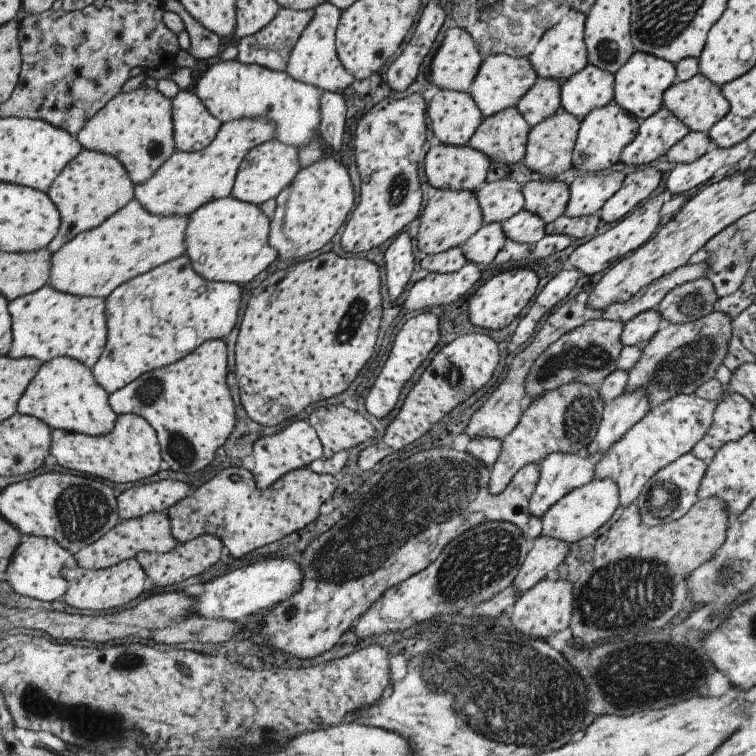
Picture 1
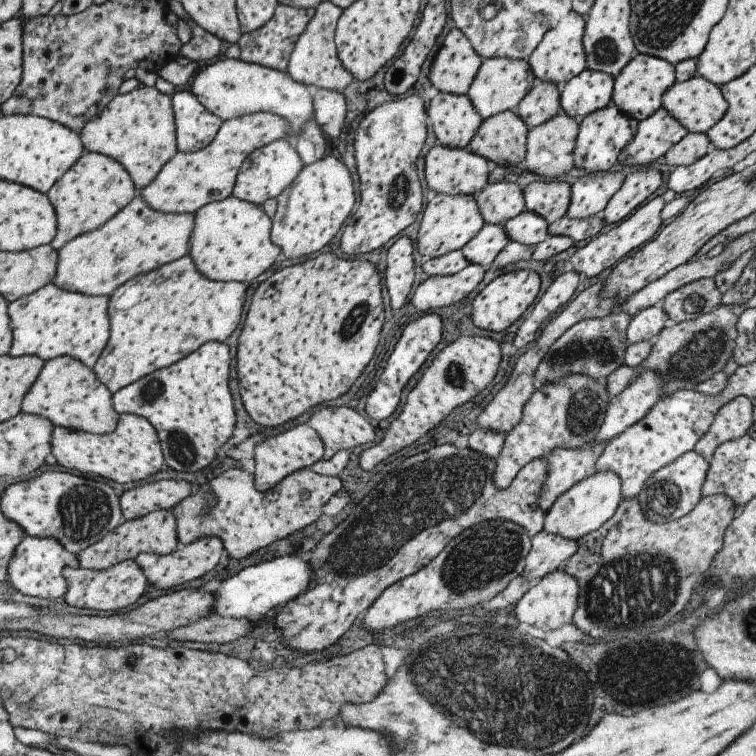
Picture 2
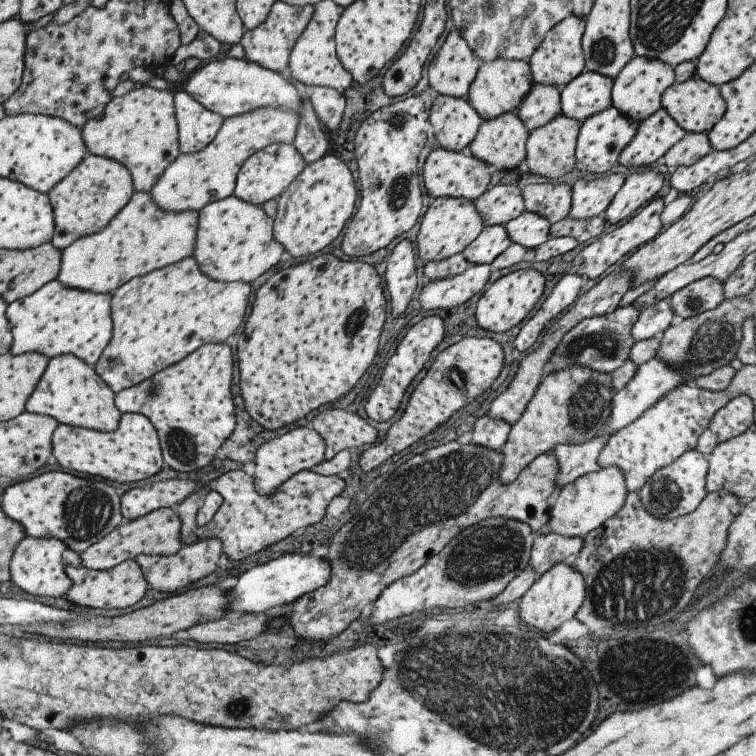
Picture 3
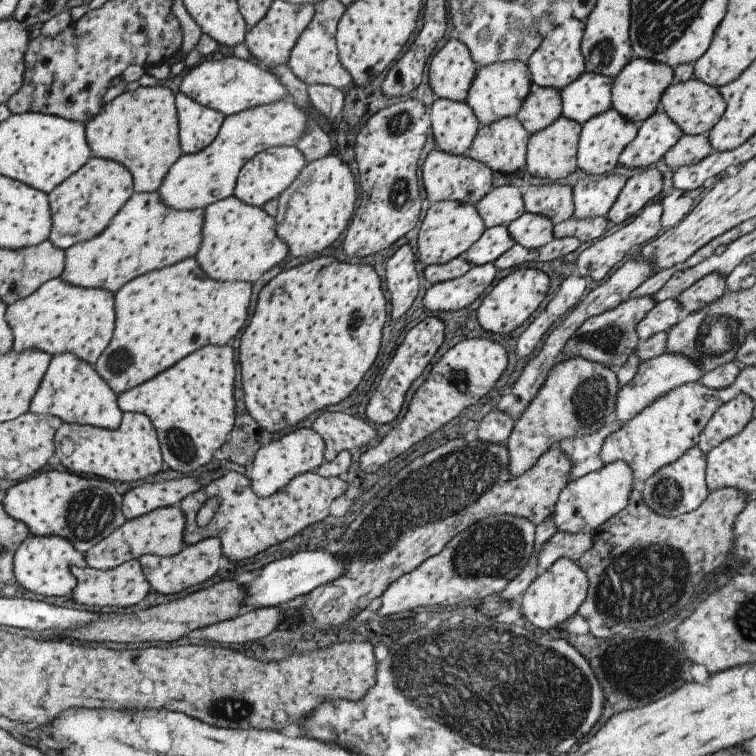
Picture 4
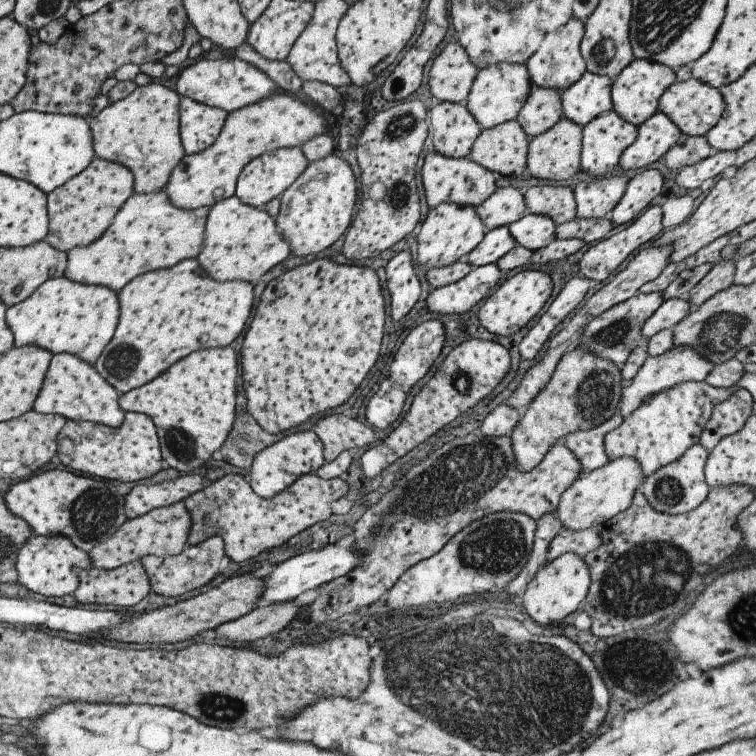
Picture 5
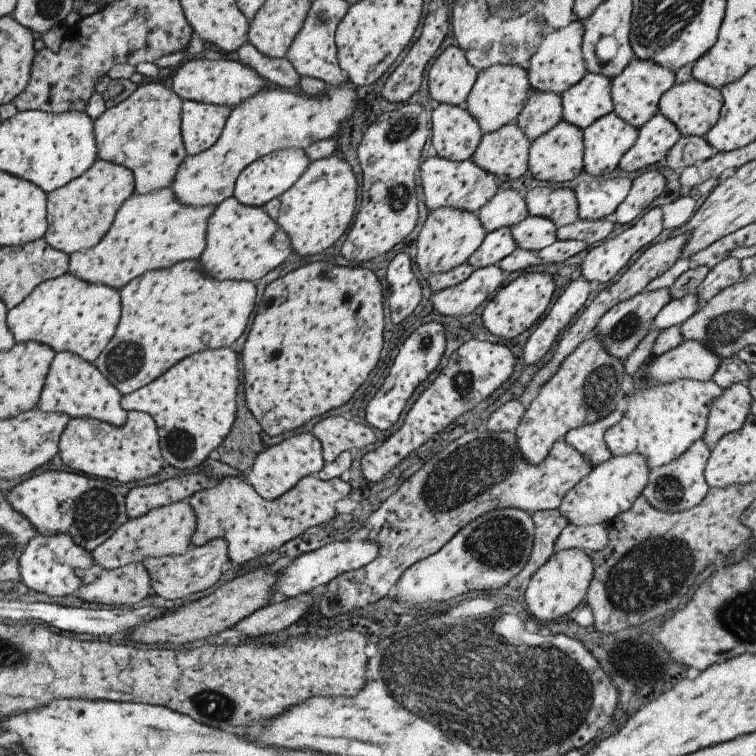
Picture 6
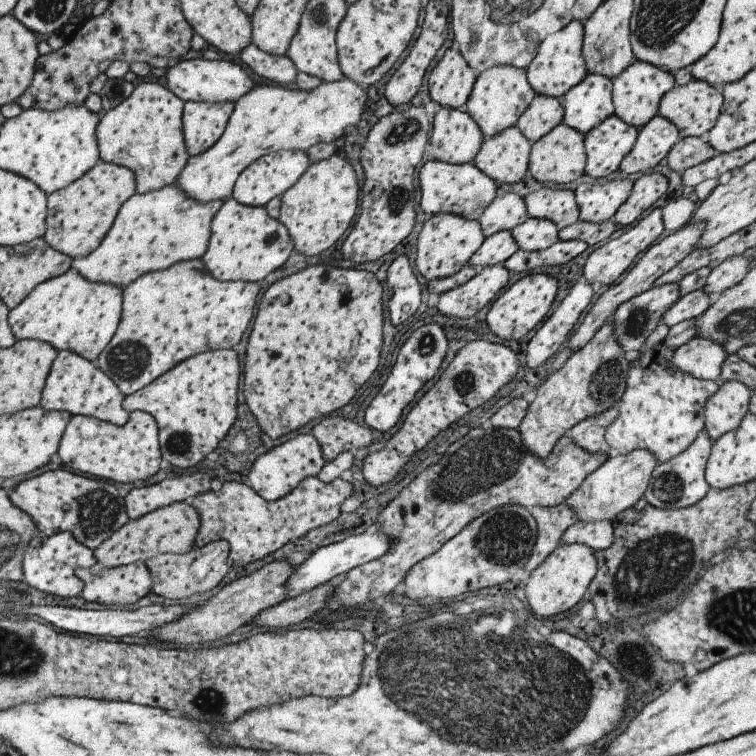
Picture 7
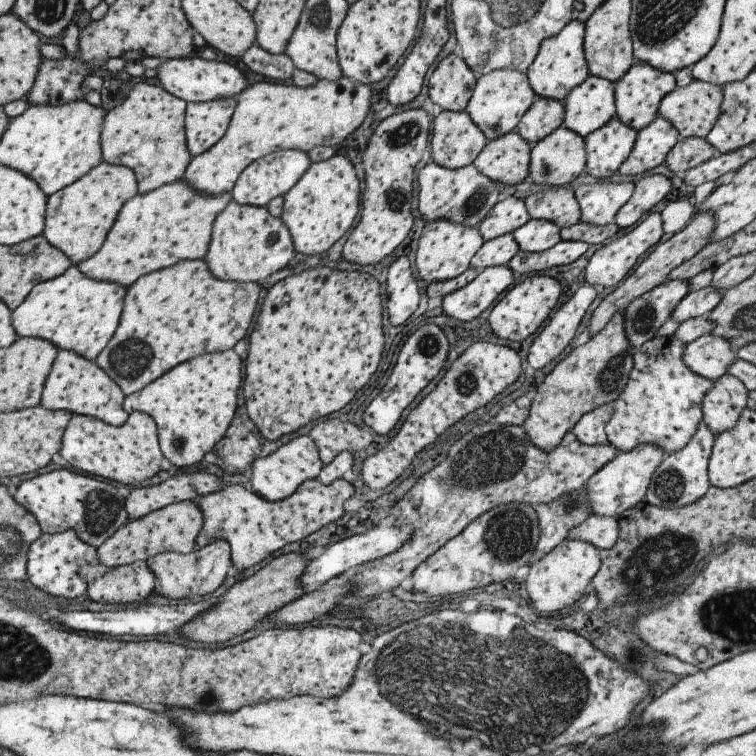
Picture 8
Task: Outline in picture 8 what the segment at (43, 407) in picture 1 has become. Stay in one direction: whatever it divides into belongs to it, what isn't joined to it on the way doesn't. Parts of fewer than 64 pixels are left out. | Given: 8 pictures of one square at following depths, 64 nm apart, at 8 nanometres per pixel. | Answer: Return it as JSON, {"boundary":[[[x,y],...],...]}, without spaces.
{"boundary":[[[59,349],[42,387],[40,406],[51,411],[66,410],[72,415],[97,418],[101,422],[119,427],[126,422],[128,416],[122,410],[123,398],[117,384],[93,361],[69,350]]]}

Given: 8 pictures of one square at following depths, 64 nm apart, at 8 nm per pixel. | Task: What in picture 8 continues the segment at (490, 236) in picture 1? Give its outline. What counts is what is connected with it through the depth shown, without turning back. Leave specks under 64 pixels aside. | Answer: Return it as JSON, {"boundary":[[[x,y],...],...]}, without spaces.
{"boundary":[[[511,233],[501,234],[497,238],[487,240],[469,262],[469,267],[482,271],[491,266],[507,265],[507,262],[517,254],[519,248]]]}

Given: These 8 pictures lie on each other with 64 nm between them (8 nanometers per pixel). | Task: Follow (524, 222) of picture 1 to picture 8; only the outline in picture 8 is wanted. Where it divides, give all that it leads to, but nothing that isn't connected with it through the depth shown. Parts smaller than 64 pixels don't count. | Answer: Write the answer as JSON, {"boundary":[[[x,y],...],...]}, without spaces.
{"boundary":[[[530,219],[511,232],[519,251],[544,252],[560,242],[560,230],[550,221]]]}

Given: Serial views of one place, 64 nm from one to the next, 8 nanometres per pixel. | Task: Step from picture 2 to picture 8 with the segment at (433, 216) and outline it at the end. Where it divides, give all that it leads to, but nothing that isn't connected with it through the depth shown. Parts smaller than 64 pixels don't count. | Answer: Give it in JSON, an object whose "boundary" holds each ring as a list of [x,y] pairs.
{"boundary":[[[443,218],[427,221],[419,236],[417,250],[415,250],[413,262],[415,270],[417,270],[419,278],[428,285],[431,282],[450,280],[459,276],[463,270],[467,270],[473,254],[479,250],[481,244],[483,244],[483,240],[475,226],[461,226],[461,224],[443,220]]]}

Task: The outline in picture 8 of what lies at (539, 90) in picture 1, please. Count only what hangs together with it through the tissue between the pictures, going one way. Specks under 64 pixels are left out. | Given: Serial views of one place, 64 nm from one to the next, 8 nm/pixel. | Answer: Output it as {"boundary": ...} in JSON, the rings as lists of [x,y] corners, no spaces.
{"boundary":[[[535,96],[527,112],[517,122],[515,131],[530,146],[562,126],[564,111],[561,102]]]}

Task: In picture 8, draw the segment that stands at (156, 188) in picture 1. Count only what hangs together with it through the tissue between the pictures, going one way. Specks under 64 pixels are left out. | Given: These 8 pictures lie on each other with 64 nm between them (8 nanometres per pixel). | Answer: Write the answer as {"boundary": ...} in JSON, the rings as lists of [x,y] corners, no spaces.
{"boundary":[[[340,77],[334,81],[328,81],[324,79],[317,79],[317,82],[308,87],[298,88],[294,86],[294,84],[281,84],[281,82],[255,82],[255,84],[249,84],[245,87],[245,89],[236,97],[235,109],[233,110],[233,114],[231,114],[231,119],[229,120],[229,125],[227,126],[227,131],[221,136],[221,139],[214,145],[211,146],[208,150],[205,150],[202,154],[198,156],[191,157],[189,164],[185,168],[183,172],[183,182],[187,182],[193,190],[197,190],[199,194],[203,194],[203,196],[219,196],[219,194],[223,194],[223,192],[230,192],[232,187],[238,178],[239,174],[252,162],[270,154],[277,150],[283,149],[296,149],[298,151],[304,151],[307,153],[309,150],[316,146],[324,146],[324,147],[333,147],[337,146],[337,144],[341,144],[343,140],[354,132],[363,119],[367,116],[367,112],[369,112],[369,107],[371,105],[371,85],[365,84],[357,84],[353,83],[351,80],[347,78]]]}

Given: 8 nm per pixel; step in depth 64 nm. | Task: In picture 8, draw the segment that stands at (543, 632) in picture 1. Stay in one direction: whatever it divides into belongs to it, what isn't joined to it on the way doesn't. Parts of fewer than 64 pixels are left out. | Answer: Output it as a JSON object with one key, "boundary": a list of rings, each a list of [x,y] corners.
{"boundary":[[[564,539],[545,557],[529,566],[525,587],[529,600],[539,612],[557,612],[577,602],[589,590],[590,581],[599,570],[600,560],[595,546],[581,540]]]}

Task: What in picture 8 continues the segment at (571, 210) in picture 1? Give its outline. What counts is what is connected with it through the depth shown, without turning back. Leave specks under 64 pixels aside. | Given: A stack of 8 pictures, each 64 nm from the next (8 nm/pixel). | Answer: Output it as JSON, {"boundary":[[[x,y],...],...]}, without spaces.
{"boundary":[[[600,182],[577,186],[574,198],[580,211],[580,222],[604,226],[614,221],[617,210],[629,200],[634,184]]]}

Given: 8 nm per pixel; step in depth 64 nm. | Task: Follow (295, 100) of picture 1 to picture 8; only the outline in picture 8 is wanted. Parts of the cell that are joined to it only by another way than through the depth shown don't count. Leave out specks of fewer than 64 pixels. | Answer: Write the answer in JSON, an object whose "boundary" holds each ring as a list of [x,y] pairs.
{"boundary":[[[195,57],[169,59],[163,61],[156,71],[161,88],[185,103],[237,97],[247,86],[237,68],[219,60],[206,61]]]}

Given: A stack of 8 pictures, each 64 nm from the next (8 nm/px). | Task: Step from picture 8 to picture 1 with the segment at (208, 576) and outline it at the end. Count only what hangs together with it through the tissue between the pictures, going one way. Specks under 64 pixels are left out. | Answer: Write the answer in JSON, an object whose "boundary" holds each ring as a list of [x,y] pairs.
{"boundary":[[[201,534],[186,542],[177,541],[173,550],[169,550],[169,552],[164,554],[142,551],[137,552],[134,559],[155,585],[171,586],[171,584],[187,581],[188,578],[197,576],[197,574],[205,572],[209,566],[213,566],[213,564],[220,560],[221,548],[223,546],[219,538],[209,534]]]}

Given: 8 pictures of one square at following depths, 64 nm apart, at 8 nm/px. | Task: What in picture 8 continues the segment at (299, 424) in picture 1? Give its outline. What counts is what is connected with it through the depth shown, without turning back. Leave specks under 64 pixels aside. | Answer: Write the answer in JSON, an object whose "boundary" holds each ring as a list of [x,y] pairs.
{"boundary":[[[306,435],[293,438],[268,456],[253,460],[247,475],[252,492],[265,501],[274,502],[293,494],[301,482],[317,479],[322,466],[313,440]]]}

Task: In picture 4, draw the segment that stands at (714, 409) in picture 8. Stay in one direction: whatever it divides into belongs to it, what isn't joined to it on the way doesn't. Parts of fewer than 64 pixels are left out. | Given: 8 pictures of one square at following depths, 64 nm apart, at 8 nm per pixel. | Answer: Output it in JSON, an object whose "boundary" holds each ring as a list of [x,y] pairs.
{"boundary":[[[742,393],[719,406],[699,434],[699,450],[706,455],[723,440],[741,432],[752,418],[753,406],[751,398]]]}

